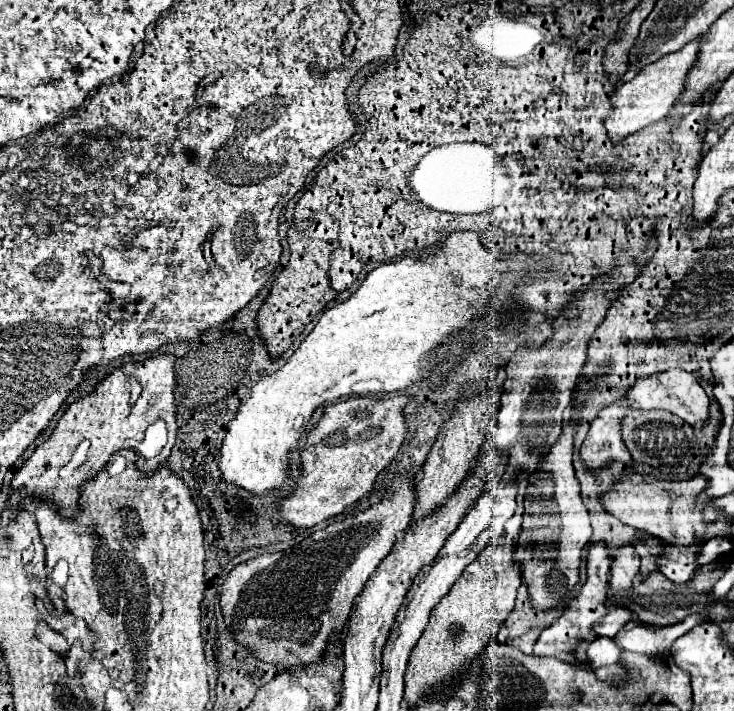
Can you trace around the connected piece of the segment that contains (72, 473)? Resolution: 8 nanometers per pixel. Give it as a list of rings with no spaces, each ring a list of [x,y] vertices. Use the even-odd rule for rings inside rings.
[[[159,355],[145,359],[143,363],[123,365],[103,379],[93,393],[71,403],[59,419],[53,435],[35,447],[33,455],[25,459],[21,469],[15,473],[9,493],[9,511],[13,517],[25,509],[25,495],[55,505],[63,517],[73,517],[77,509],[81,509],[81,485],[93,479],[117,451],[136,451],[140,457],[137,457],[135,465],[145,475],[159,469],[159,465],[169,457],[177,435],[173,361],[173,355]],[[127,375],[133,375],[141,383],[142,393],[135,407],[129,407]],[[77,448],[79,451],[76,453]]]

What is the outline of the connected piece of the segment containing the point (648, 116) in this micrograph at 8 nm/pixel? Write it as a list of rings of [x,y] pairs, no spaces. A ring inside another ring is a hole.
[[[691,41],[681,51],[671,53],[669,57],[663,57],[661,61],[649,65],[649,69],[639,71],[635,79],[631,79],[629,83],[621,83],[615,89],[615,93],[611,97],[613,113],[605,119],[607,137],[613,145],[621,143],[627,135],[641,131],[643,127],[663,119],[669,113],[669,109],[673,107],[673,101],[677,101],[677,97],[681,95],[687,71],[693,65],[693,61],[697,59],[697,53],[699,53],[699,41]]]

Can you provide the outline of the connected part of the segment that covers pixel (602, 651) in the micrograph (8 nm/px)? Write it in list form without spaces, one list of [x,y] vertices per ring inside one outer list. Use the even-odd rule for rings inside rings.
[[[595,639],[587,649],[587,657],[593,667],[601,667],[601,665],[619,661],[619,653],[621,649],[611,639]]]

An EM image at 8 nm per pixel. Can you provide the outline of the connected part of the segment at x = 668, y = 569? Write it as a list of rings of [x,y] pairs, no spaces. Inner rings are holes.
[[[667,545],[663,547],[657,559],[657,569],[673,583],[687,583],[689,579],[693,579],[695,571],[701,567],[697,563],[697,555],[699,555],[697,547]]]

